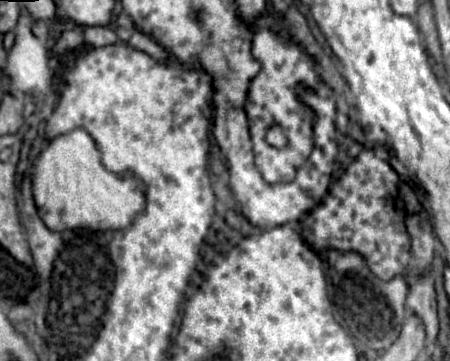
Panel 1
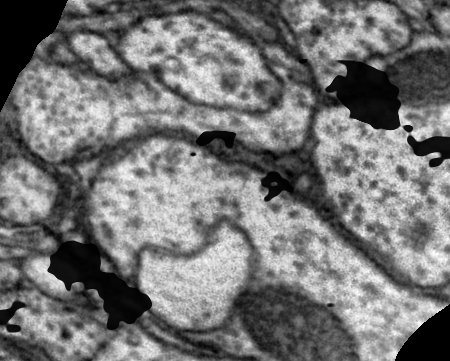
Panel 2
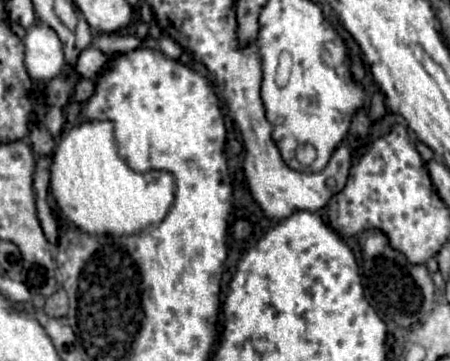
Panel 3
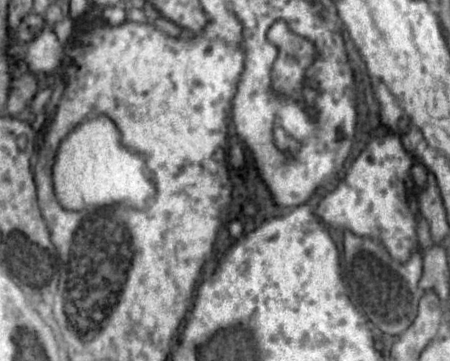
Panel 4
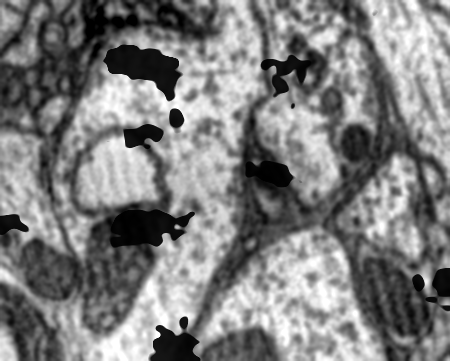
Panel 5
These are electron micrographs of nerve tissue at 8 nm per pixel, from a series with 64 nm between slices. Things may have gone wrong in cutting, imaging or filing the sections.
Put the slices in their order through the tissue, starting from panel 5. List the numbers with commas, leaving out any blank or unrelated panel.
5, 4, 1, 2, 3

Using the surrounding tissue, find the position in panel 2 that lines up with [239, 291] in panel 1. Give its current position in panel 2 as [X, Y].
[354, 179]

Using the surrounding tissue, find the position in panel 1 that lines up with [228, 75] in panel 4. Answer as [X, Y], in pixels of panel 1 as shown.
[211, 89]

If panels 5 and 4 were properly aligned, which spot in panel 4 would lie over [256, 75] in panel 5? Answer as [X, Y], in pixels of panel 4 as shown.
[236, 64]

